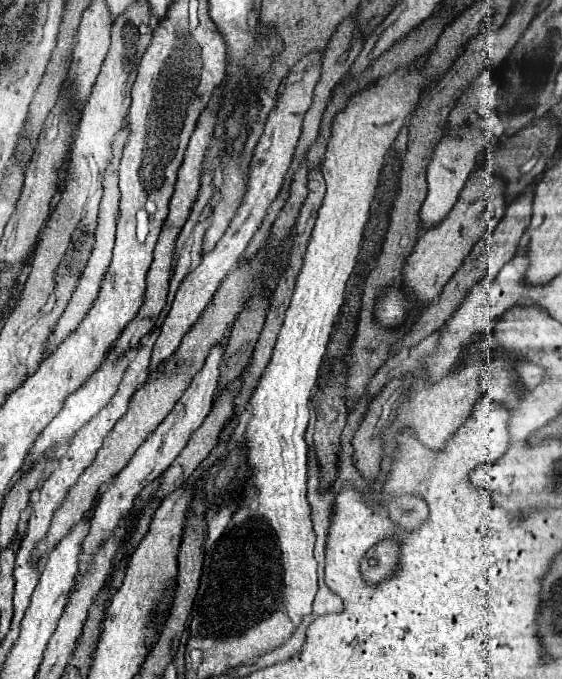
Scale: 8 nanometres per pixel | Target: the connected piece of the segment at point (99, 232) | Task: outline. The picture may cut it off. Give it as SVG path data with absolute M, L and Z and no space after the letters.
M125 122L123 128L115 134L115 140L113 140L113 158L103 174L103 198L101 198L101 206L99 206L99 218L97 218L97 230L95 230L95 244L93 244L93 250L91 250L91 256L87 260L87 266L79 278L79 284L63 312L63 316L57 320L47 344L45 344L45 358L51 356L51 352L57 350L57 346L77 330L77 326L81 324L81 320L87 316L89 308L93 306L99 290L101 290L101 282L109 270L109 264L111 264L111 252L113 252L113 244L115 244L115 226L117 226L117 214L119 214L119 188L117 188L117 166L119 166L119 160L121 160L121 154L123 154L123 148L127 144L127 138L129 138L129 124Z

